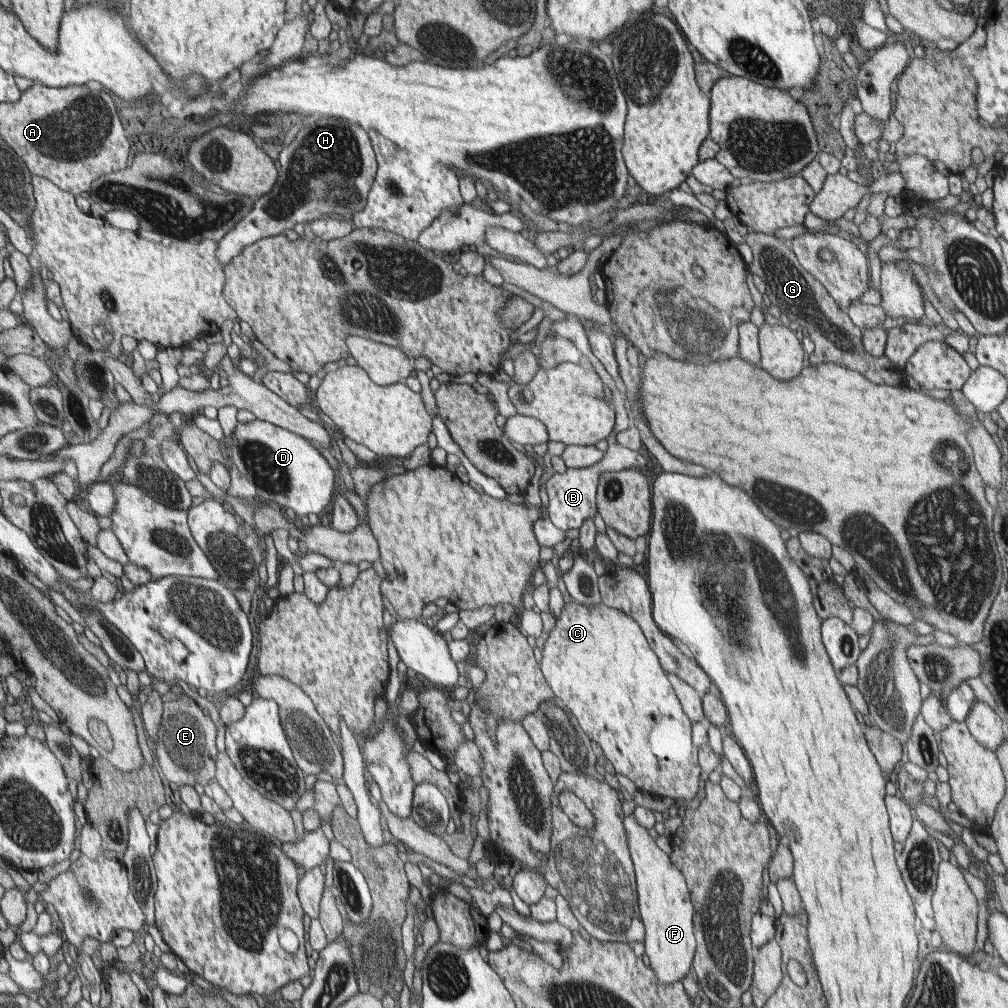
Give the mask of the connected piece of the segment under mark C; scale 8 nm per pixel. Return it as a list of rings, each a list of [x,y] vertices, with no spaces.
[[[572,599],[568,604],[564,604],[560,618],[557,619],[556,625],[549,632],[549,636],[544,643],[542,660],[539,665],[555,696],[560,698],[570,709],[570,712],[576,716],[580,728],[588,735],[588,738],[600,745],[604,756],[612,762],[616,774],[628,777],[635,783],[636,788],[646,790],[649,793],[668,796],[668,798],[675,800],[685,799],[691,803],[695,802],[696,792],[700,788],[700,784],[698,784],[700,782],[698,780],[700,778],[700,766],[698,766],[698,748],[692,742],[692,722],[688,720],[687,713],[682,712],[683,705],[678,702],[679,698],[676,698],[676,694],[674,694],[674,690],[672,690],[672,686],[670,686],[670,682],[666,678],[666,671],[662,668],[658,655],[650,648],[647,637],[636,619],[602,603],[594,604],[594,606],[584,606]]]

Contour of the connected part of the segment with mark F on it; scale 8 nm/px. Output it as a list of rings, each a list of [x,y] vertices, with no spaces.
[[[633,814],[624,818],[628,845],[632,860],[635,860],[636,882],[639,888],[640,912],[645,924],[644,947],[653,971],[660,983],[680,981],[692,973],[694,954],[698,950],[695,936],[695,906],[686,888],[686,877],[676,866],[672,866],[668,854],[664,854],[644,825]]]

